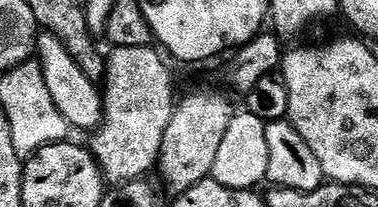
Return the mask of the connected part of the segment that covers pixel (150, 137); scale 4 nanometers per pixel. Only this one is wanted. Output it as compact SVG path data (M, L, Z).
M112 47L111 56L109 52L106 57L107 75L101 88L103 121L90 133L89 151L103 171L104 181L115 186L146 177L146 172L158 165L165 129L175 113L177 100L171 68L163 61L164 53L153 49Z

